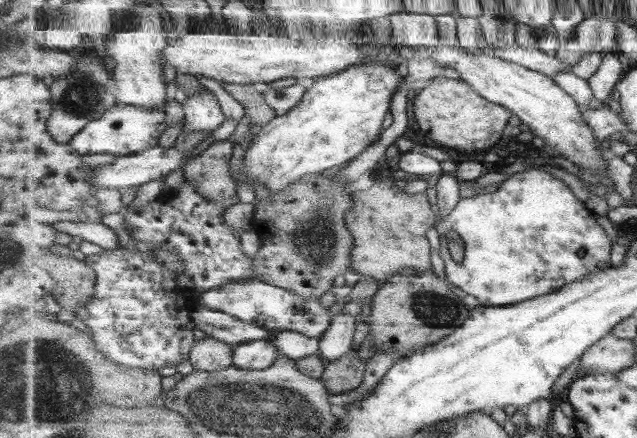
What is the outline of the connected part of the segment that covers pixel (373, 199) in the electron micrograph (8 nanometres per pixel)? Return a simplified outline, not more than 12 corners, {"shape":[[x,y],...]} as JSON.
{"shape":[[392,177],[353,192],[351,270],[384,284],[432,269],[425,192]]}

